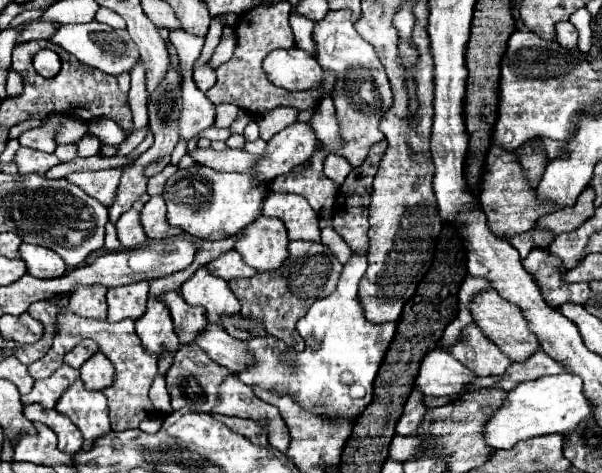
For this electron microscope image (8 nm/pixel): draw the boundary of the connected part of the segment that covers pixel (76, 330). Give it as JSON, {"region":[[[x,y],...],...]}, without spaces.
{"region":[[[64,296],[54,298],[54,302],[64,308],[64,312],[58,316],[58,326],[60,332],[54,338],[54,344],[50,348],[50,352],[28,366],[28,374],[32,378],[48,378],[52,376],[64,362],[64,354],[68,354],[74,346],[78,346],[82,340],[90,338],[94,342],[98,342],[100,352],[104,356],[108,356],[108,360],[114,364],[116,368],[116,376],[110,388],[104,390],[104,394],[108,396],[108,408],[110,408],[110,422],[112,422],[112,430],[122,430],[122,428],[136,428],[142,420],[152,418],[154,416],[154,408],[150,408],[150,398],[148,398],[148,390],[152,386],[154,376],[158,374],[156,366],[158,366],[158,356],[146,352],[146,348],[142,346],[142,342],[138,340],[138,334],[134,332],[134,322],[132,320],[122,320],[118,324],[110,324],[106,320],[92,320],[92,318],[82,318],[70,312],[68,308],[68,300]]]}

